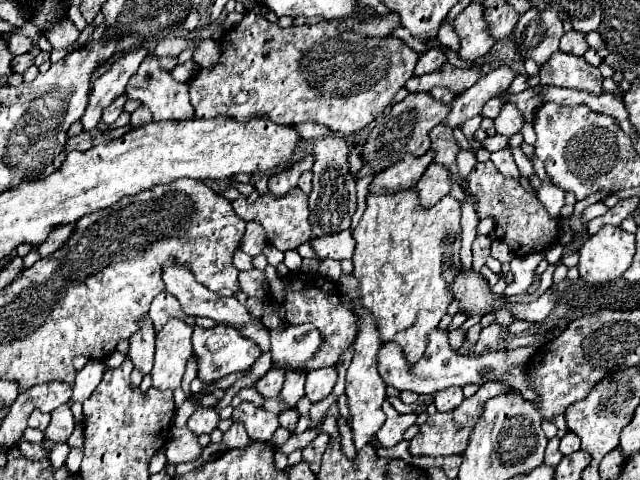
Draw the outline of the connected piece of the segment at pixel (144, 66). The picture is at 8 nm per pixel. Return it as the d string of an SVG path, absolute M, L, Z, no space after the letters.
M152 54L140 64L138 72L128 80L128 84L126 84L126 96L128 96L128 98L134 98L134 100L140 100L144 106L148 106L156 122L194 118L194 106L190 104L188 84L176 82L176 80L170 76L170 72L166 72L166 70L162 70L162 68L158 66L158 58L152 56Z

